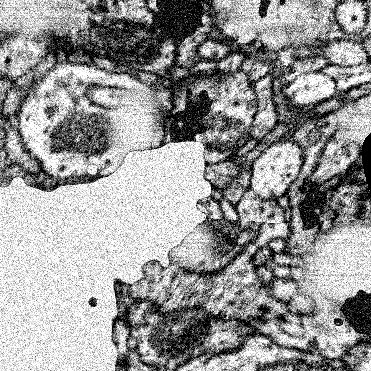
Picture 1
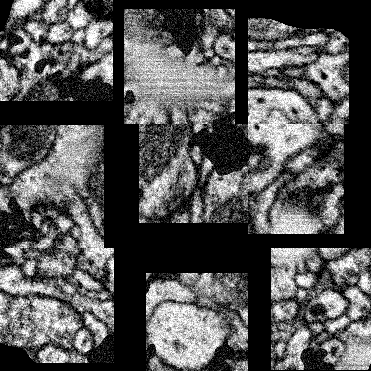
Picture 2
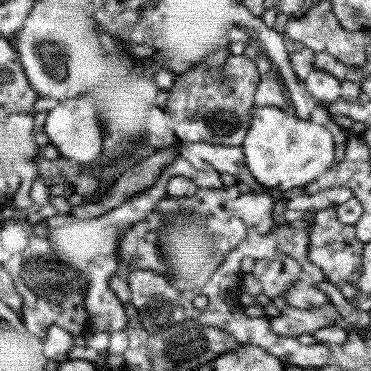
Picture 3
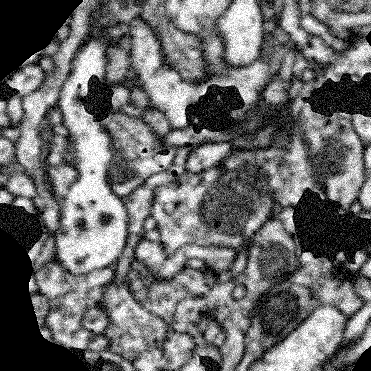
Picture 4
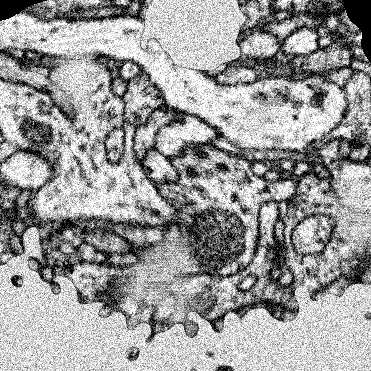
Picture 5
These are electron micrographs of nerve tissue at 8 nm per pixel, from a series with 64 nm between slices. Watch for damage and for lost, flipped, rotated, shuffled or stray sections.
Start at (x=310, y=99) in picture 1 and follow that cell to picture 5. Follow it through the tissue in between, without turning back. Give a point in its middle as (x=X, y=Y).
(x=302, y=42)

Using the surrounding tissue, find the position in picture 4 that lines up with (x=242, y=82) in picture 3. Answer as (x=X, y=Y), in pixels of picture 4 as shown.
(x=78, y=155)

